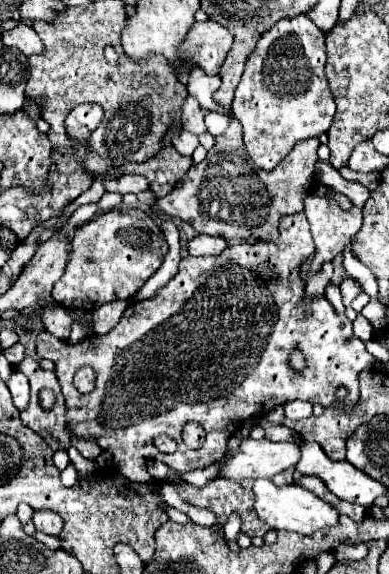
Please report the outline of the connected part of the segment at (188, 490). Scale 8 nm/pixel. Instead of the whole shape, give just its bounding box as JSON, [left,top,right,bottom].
[175,479,271,537]

